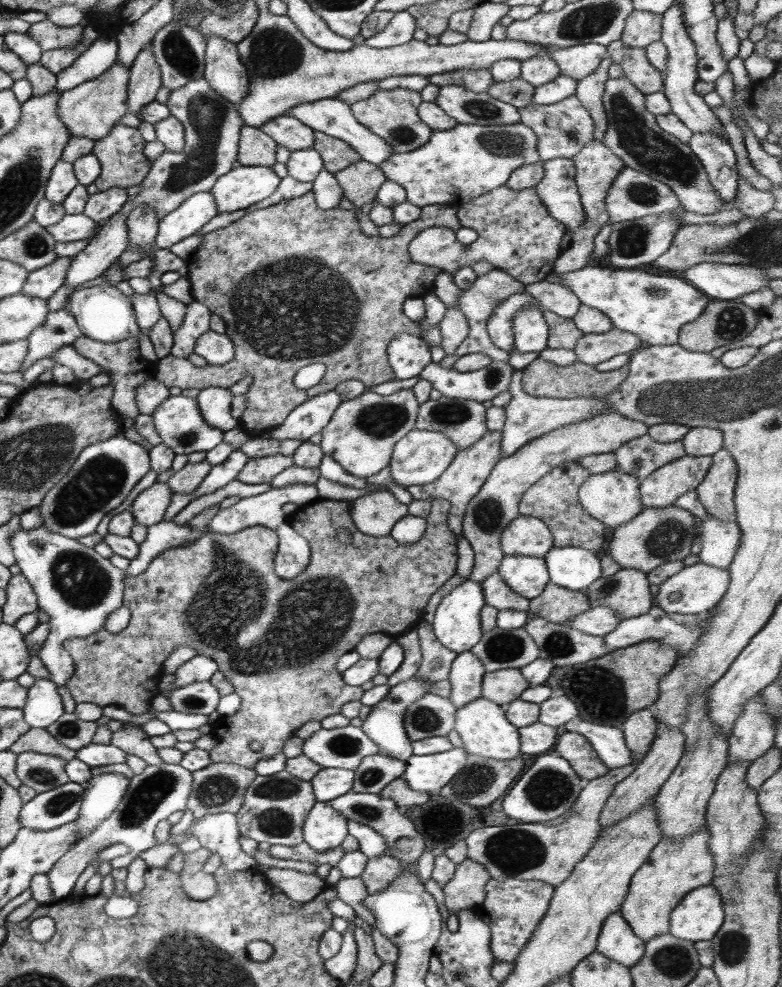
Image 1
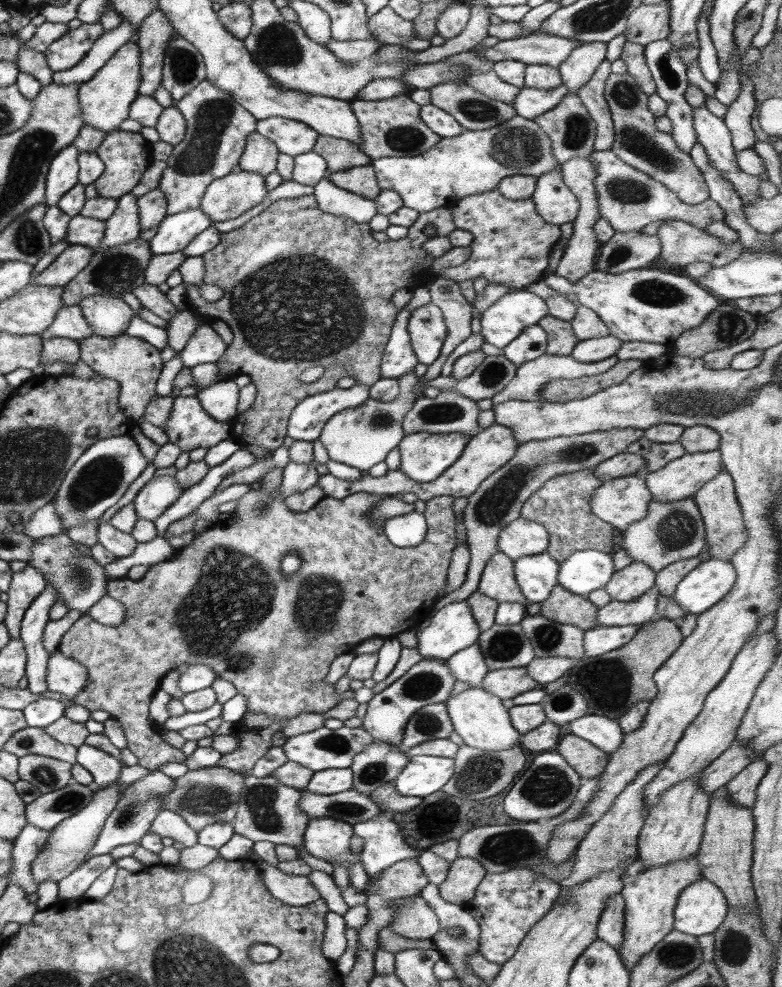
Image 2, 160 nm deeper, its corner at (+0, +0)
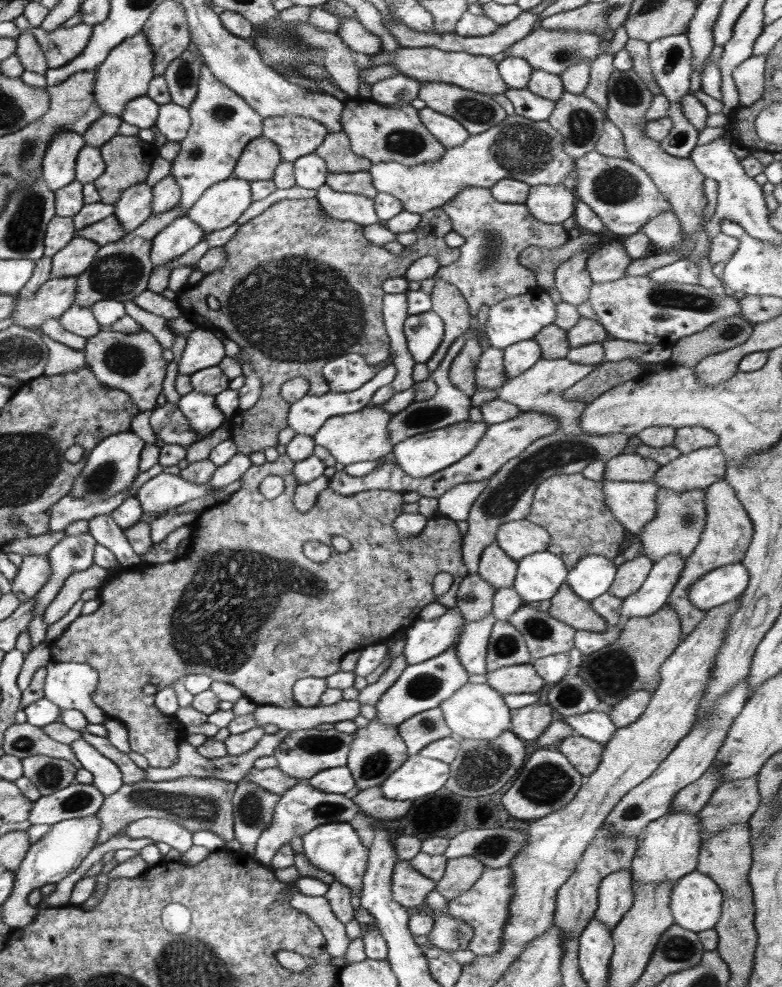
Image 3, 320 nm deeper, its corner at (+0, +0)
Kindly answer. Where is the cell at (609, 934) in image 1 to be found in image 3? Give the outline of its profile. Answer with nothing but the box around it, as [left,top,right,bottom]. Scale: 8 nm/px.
[594,869,634,932]

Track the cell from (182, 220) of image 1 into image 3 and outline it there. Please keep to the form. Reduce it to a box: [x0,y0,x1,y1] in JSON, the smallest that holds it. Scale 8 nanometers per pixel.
[150,214,204,268]

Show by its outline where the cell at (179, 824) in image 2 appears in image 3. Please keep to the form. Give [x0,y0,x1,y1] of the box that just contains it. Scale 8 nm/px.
[125,818,193,853]

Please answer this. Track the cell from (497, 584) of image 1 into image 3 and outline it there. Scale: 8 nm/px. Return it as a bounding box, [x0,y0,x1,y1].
[477,543,517,589]

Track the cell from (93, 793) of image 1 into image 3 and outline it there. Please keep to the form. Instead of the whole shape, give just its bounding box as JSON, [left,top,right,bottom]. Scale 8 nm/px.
[1,815,99,929]

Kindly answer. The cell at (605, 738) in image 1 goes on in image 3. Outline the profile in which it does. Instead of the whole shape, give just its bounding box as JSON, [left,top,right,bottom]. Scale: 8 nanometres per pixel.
[564,712,616,746]

